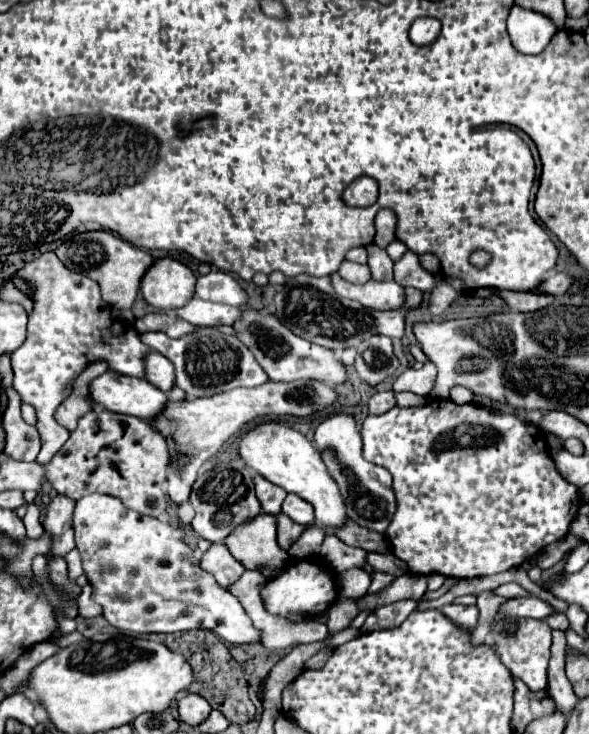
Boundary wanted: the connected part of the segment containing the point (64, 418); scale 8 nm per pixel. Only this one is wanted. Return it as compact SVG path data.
M97 362L89 366L76 378L71 394L61 402L61 406L55 412L57 424L61 424L63 428L67 428L71 432L77 426L77 420L93 410L93 404L91 404L88 396L88 385L91 380L103 374L106 370L106 362Z

